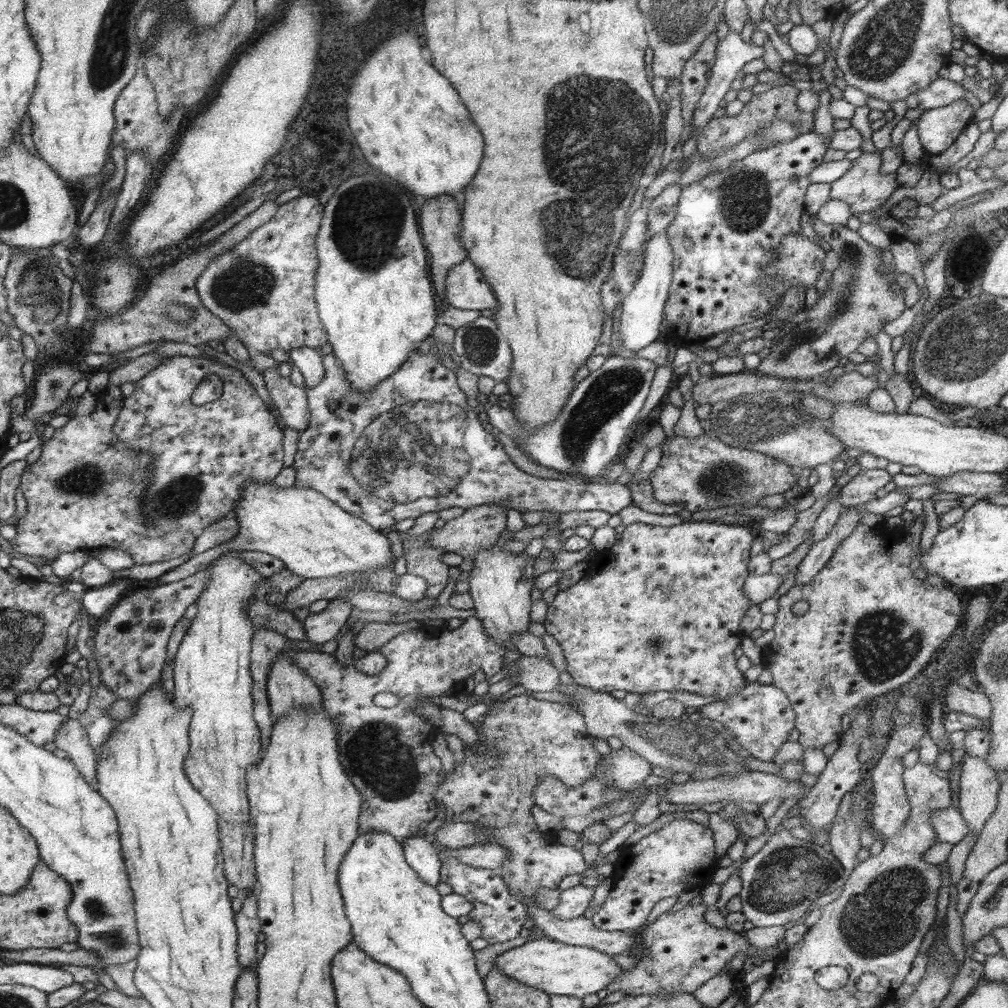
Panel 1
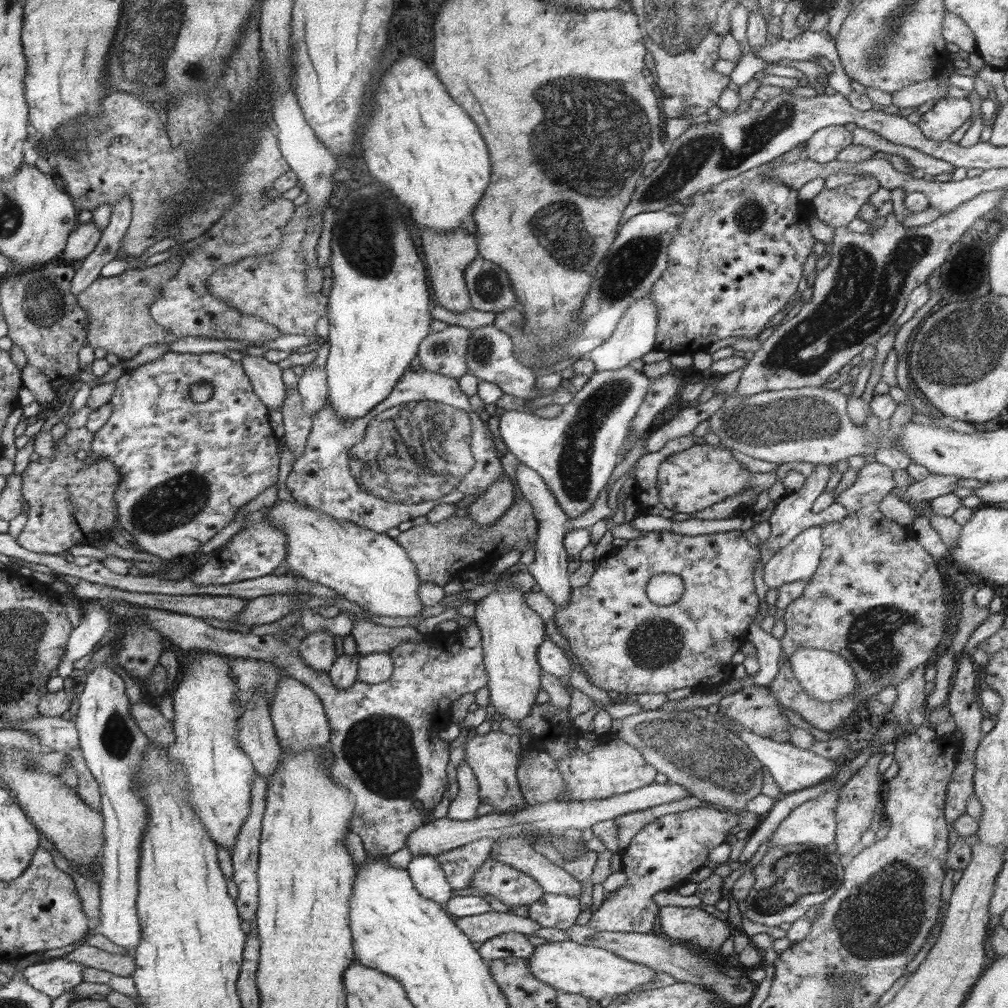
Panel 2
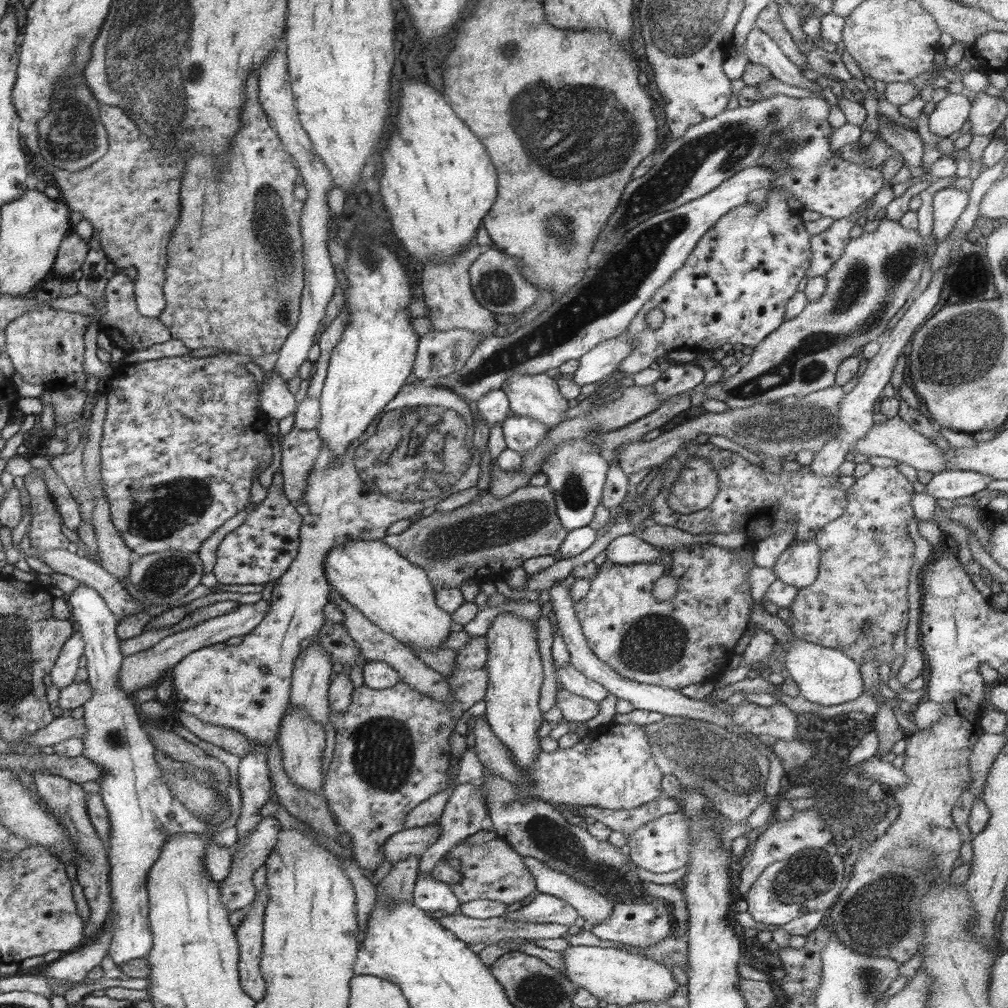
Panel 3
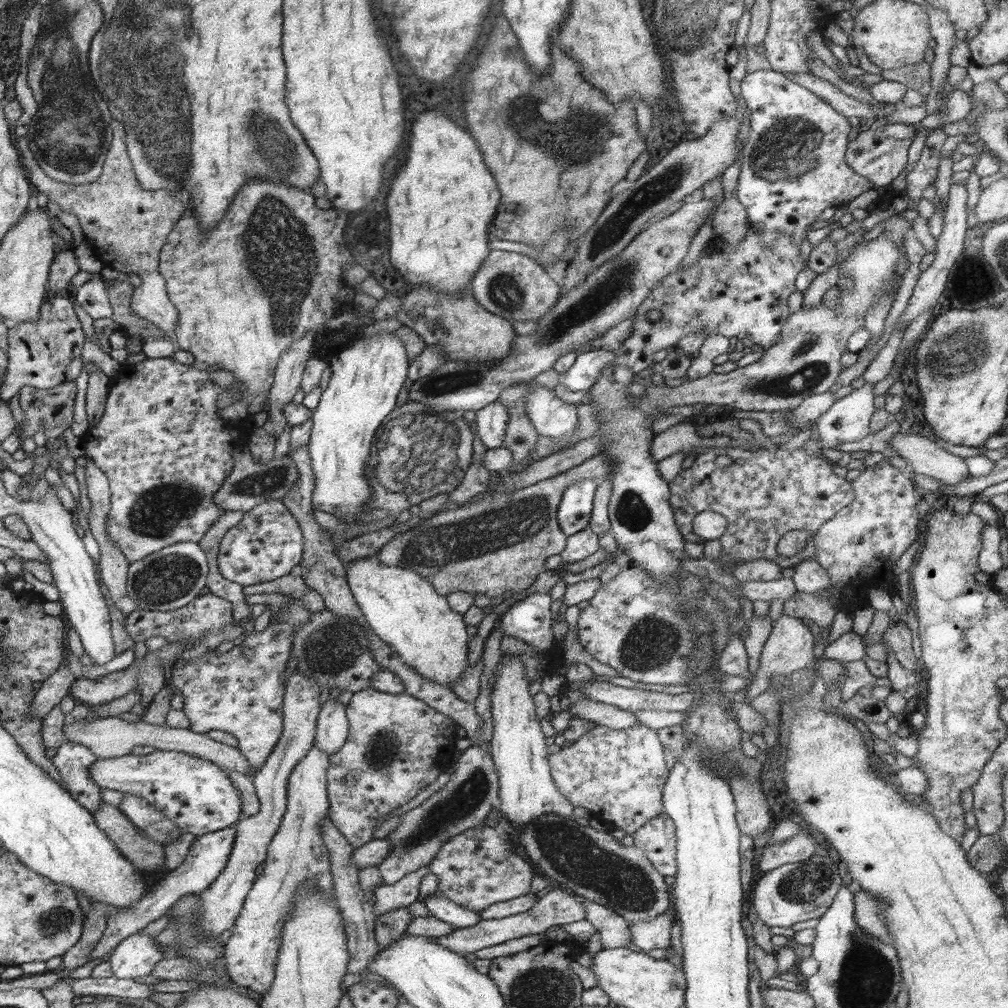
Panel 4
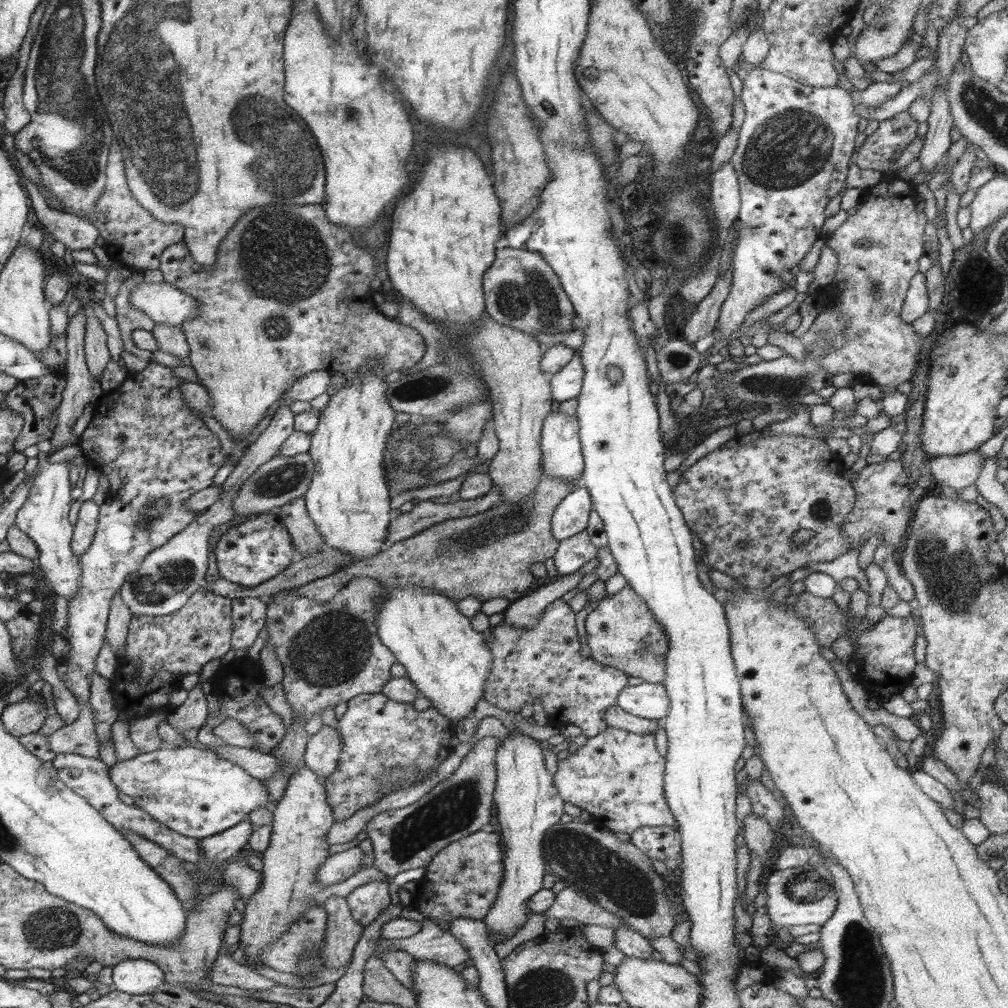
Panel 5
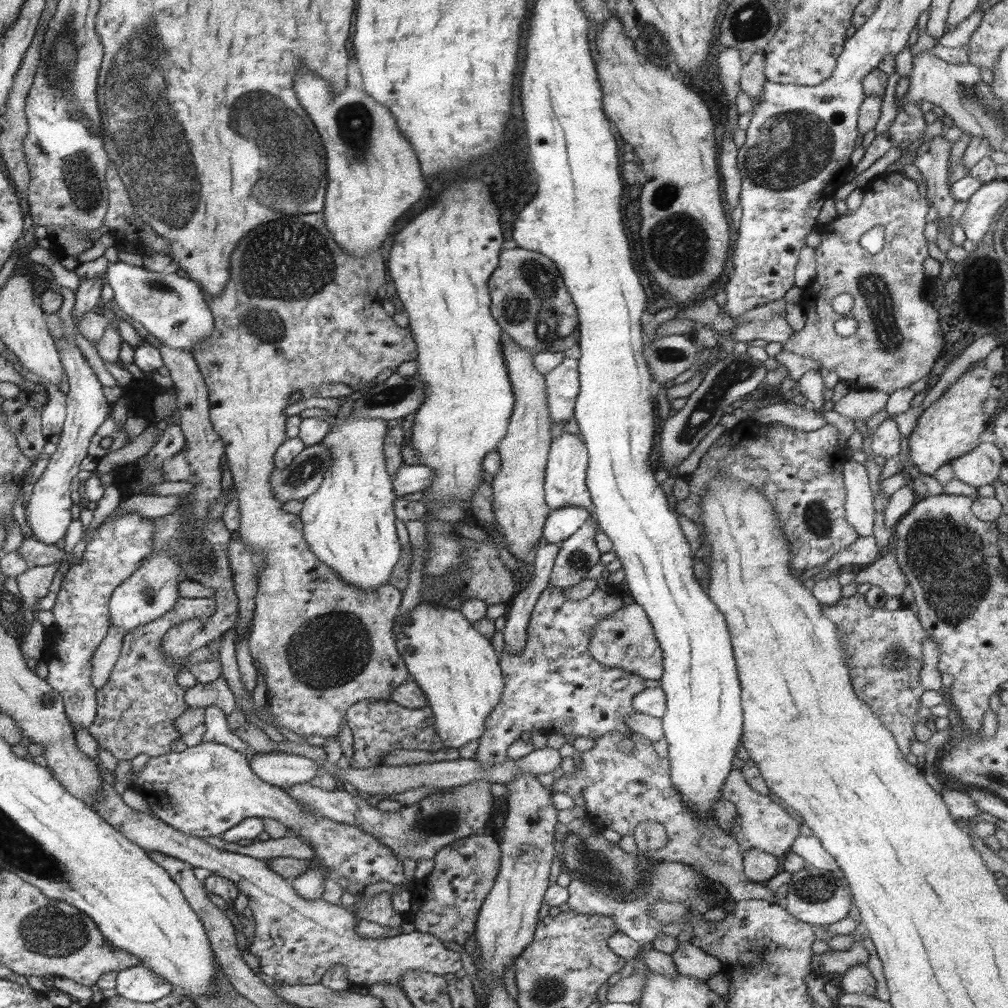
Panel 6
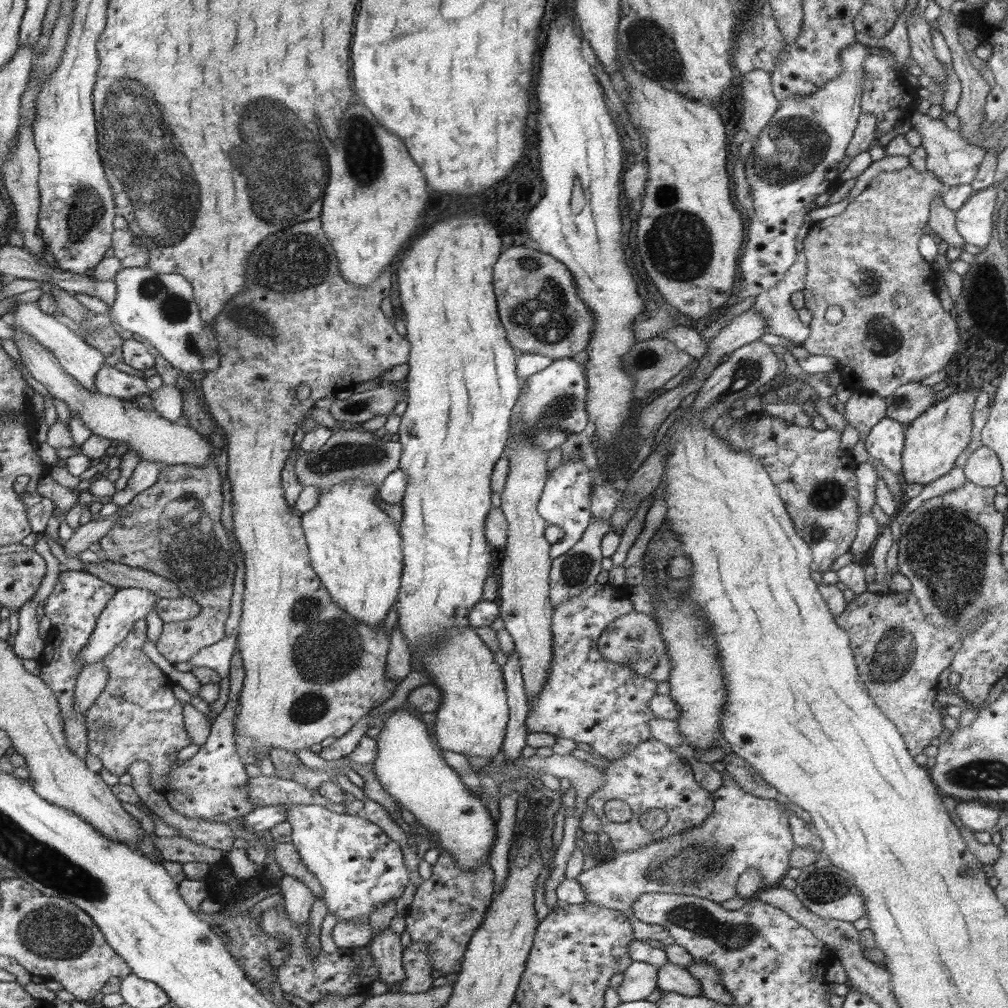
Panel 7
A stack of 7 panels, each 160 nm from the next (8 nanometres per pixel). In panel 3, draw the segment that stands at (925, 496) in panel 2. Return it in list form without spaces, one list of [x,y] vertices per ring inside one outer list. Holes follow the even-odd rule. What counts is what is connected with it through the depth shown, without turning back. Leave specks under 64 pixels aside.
[[[944,469],[935,472],[930,482],[925,484],[925,493],[935,499],[958,500],[987,488],[992,479],[993,476],[986,476],[980,472]]]

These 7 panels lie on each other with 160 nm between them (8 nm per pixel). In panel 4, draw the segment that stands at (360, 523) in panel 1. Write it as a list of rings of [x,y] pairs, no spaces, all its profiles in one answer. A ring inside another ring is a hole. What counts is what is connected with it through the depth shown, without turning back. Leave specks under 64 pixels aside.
[[[377,555],[357,558],[349,563],[343,562],[347,569],[345,576],[349,587],[353,591],[357,605],[365,613],[366,622],[376,636],[385,641],[394,652],[398,652],[407,665],[417,669],[427,679],[452,688],[460,674],[468,668],[466,644],[470,636],[466,632],[465,620],[462,620],[463,614],[454,610],[449,604],[448,597],[438,593],[433,583],[427,581],[421,573],[399,566],[385,565]]]

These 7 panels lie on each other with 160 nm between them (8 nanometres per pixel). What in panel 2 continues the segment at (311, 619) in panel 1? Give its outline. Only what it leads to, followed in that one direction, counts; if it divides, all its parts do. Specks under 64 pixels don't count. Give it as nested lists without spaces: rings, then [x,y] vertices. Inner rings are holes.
[[[326,629],[308,633],[304,640],[295,645],[306,664],[317,671],[327,673],[337,658],[335,636]]]

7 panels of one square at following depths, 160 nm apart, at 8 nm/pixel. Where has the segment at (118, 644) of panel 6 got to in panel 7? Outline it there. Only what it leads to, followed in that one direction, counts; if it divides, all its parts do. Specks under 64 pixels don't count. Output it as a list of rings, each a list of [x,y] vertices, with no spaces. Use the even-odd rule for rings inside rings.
[[[103,660],[86,665],[77,676],[76,691],[74,693],[76,712],[84,713],[102,694],[108,682],[109,670]]]

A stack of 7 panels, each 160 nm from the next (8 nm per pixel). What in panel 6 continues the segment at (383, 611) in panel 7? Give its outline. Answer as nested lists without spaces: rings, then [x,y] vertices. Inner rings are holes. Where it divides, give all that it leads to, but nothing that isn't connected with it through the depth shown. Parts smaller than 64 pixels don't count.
[[[350,412],[345,419],[337,418],[336,426],[331,426],[330,434],[320,442],[320,445],[329,448],[331,465],[317,491],[305,499],[298,514],[304,525],[305,539],[316,556],[347,583],[366,590],[378,590],[389,583],[399,562],[398,554],[401,554],[394,528],[396,516],[392,508],[396,494],[390,480],[390,460],[386,460],[386,440],[390,440],[390,424],[387,424],[387,420],[354,412]]]

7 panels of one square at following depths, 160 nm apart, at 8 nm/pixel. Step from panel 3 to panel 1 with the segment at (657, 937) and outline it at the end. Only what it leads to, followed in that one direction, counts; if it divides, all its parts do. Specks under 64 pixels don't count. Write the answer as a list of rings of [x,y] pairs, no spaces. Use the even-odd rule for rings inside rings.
[[[675,821],[665,824],[660,829],[650,833],[637,844],[622,848],[620,857],[614,865],[614,873],[610,877],[613,887],[606,901],[600,906],[600,911],[592,917],[593,926],[603,931],[635,930],[637,933],[644,928],[645,922],[659,900],[679,896],[682,892],[691,891],[697,887],[704,888],[712,883],[712,877],[719,868],[716,862],[715,843],[712,833],[704,826],[687,821]]]

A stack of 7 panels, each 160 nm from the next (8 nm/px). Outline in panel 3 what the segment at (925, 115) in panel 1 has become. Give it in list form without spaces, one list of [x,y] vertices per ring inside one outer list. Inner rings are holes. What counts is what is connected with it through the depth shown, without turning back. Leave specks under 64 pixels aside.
[[[947,92],[946,97],[935,104],[928,117],[929,129],[938,136],[948,137],[964,126],[964,122],[969,120],[970,111],[971,103],[967,92]]]

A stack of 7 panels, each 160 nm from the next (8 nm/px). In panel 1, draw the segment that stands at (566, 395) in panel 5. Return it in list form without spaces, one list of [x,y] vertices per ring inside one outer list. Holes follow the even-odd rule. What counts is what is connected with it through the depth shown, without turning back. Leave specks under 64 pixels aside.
[[[665,232],[654,235],[644,247],[640,274],[633,289],[622,300],[623,311],[619,329],[622,344],[634,352],[658,340],[658,328],[660,328],[662,320],[665,319],[664,307],[673,279],[672,261],[674,255],[668,235]]]

